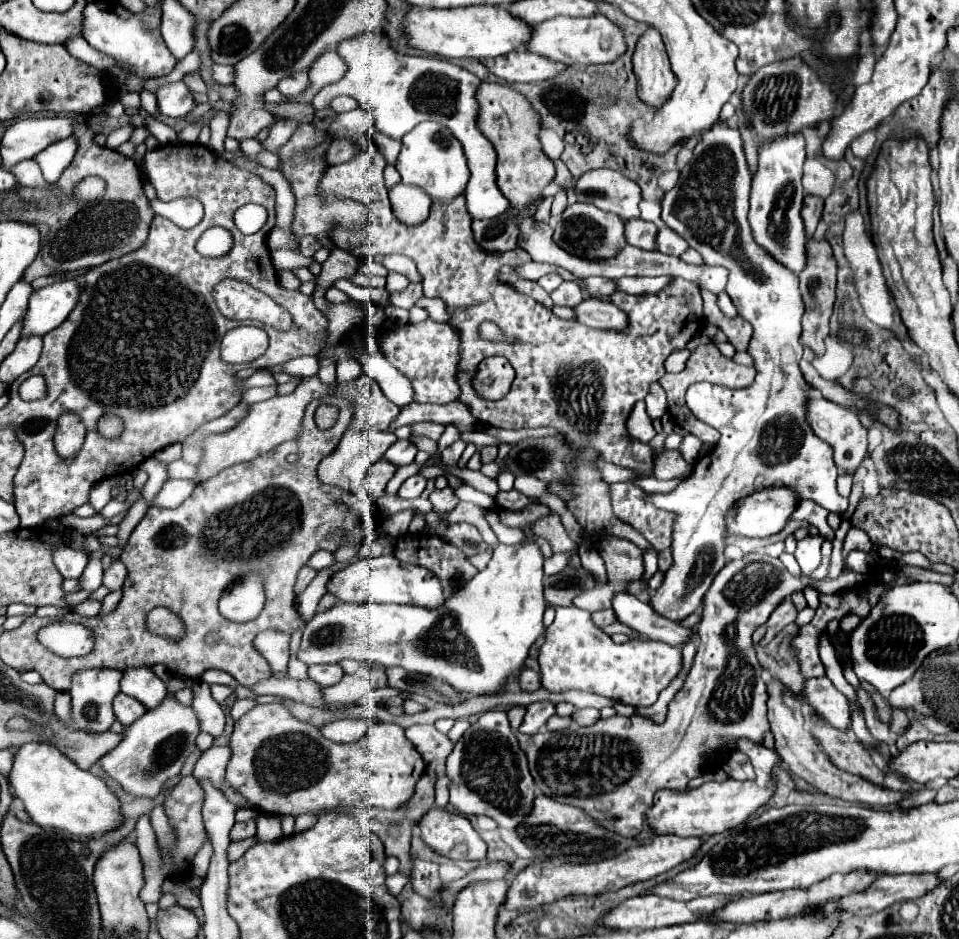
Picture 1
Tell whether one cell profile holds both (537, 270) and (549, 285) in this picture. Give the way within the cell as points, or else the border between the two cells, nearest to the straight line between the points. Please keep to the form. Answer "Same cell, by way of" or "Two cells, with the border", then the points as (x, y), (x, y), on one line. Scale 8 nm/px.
Two cells, with the border (538, 281), (539, 278), (542, 278), (543, 276), (546, 276), (550, 273), (561, 275), (565, 280)

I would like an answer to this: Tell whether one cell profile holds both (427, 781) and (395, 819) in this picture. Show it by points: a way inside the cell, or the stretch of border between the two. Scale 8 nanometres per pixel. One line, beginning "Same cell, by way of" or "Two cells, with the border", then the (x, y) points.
Same cell, by way of (417, 810)

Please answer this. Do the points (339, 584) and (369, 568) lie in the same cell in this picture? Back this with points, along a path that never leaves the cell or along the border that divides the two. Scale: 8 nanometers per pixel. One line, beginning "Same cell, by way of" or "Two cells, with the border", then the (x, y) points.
Same cell, by way of (354, 579)

